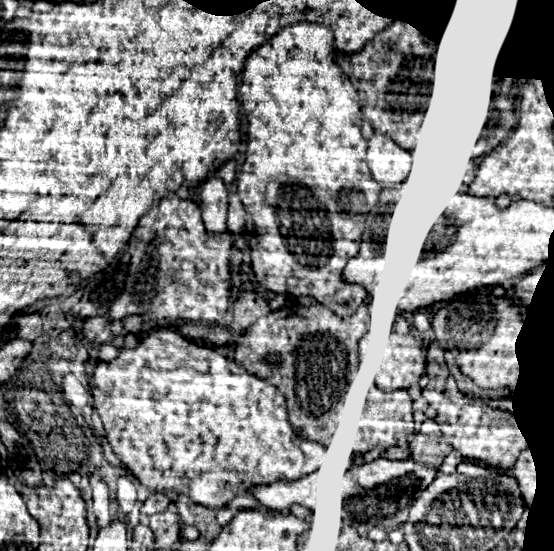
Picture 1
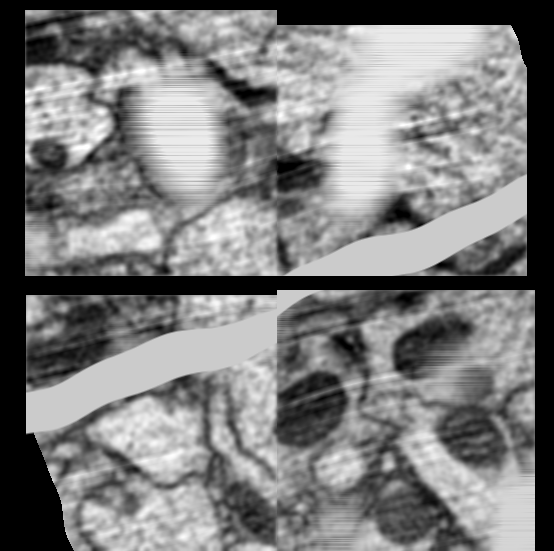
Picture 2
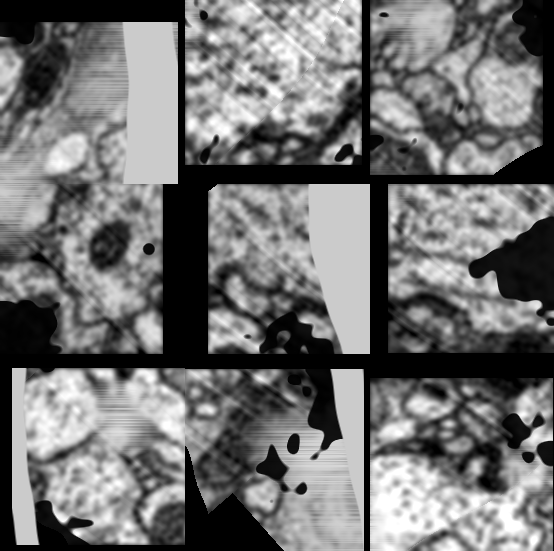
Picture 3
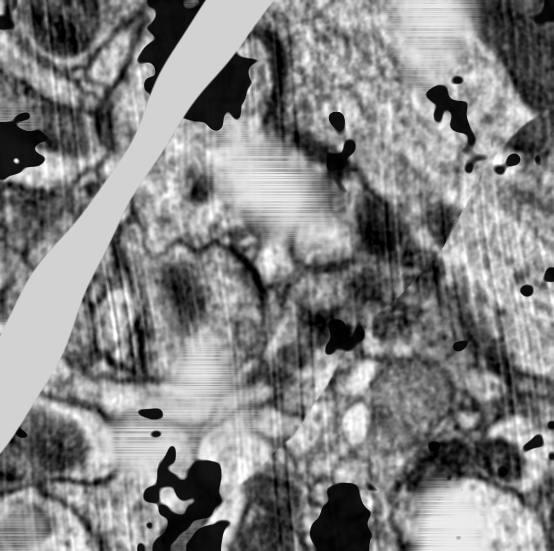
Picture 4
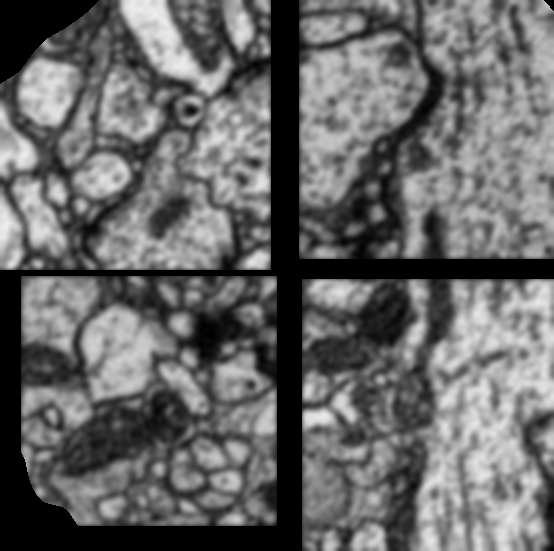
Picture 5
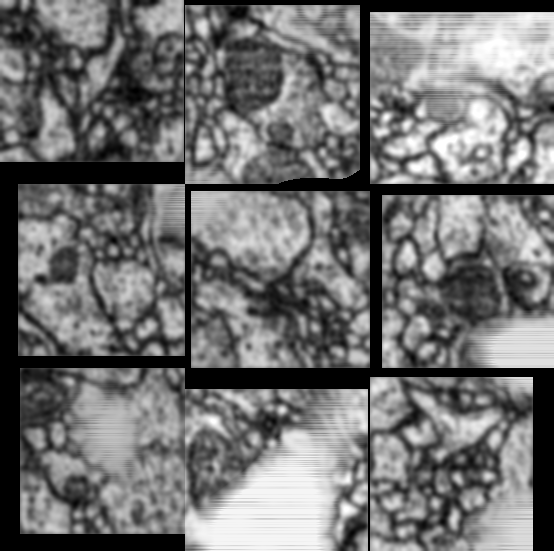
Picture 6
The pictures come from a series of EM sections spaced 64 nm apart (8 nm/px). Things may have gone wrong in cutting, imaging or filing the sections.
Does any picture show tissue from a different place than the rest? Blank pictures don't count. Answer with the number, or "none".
6

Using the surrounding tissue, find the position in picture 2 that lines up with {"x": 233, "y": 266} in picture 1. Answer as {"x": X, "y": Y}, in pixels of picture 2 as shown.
{"x": 369, "y": 297}

